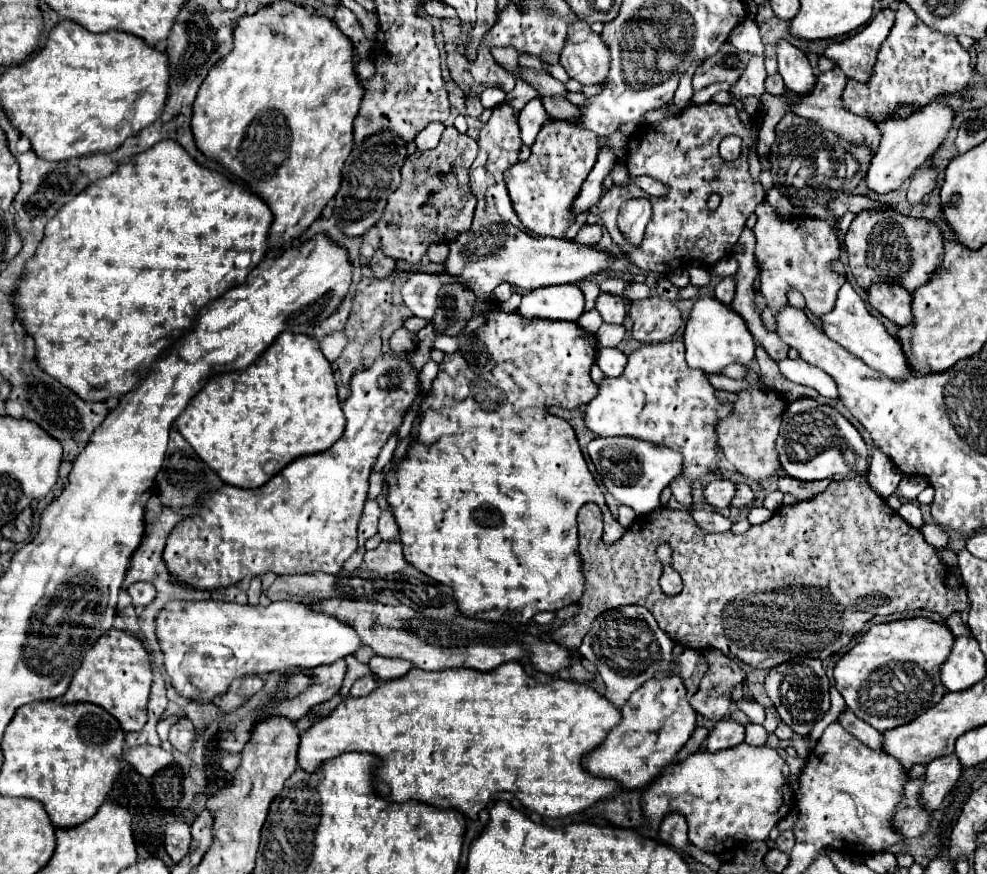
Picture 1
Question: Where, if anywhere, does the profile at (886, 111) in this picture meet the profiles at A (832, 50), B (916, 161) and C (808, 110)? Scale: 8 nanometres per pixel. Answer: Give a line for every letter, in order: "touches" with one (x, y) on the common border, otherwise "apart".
A: touches (876, 54)
B: touches (933, 98)
C: touches (849, 110)

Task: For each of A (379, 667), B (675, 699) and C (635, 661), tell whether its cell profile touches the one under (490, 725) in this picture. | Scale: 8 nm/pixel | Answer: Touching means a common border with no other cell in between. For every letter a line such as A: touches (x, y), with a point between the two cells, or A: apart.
A: touches (397, 677)
B: touches (599, 747)
C: touches (610, 701)

